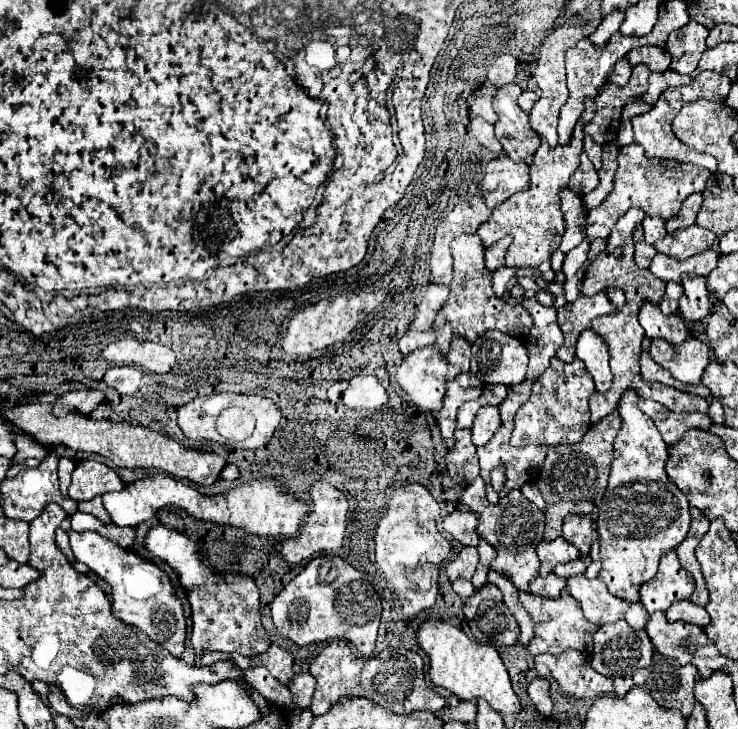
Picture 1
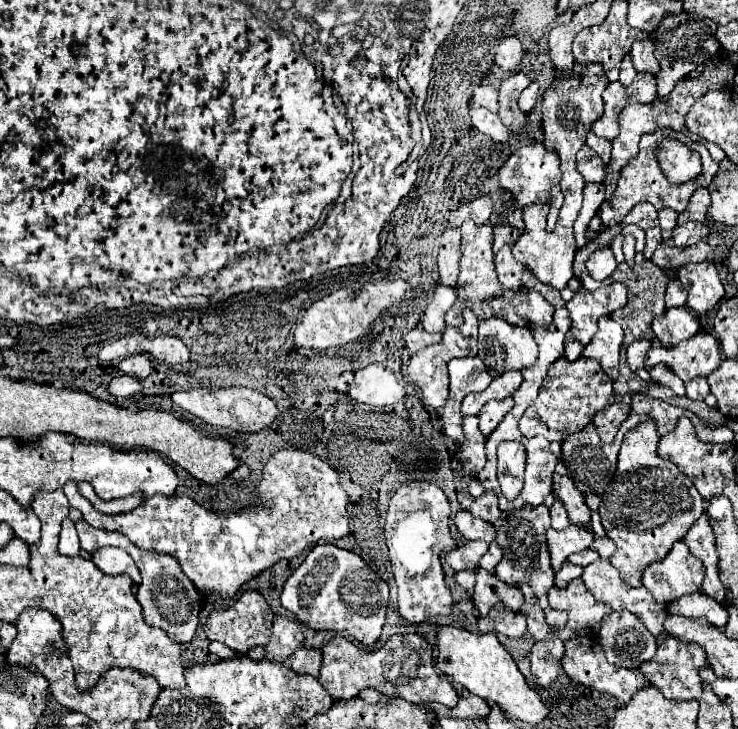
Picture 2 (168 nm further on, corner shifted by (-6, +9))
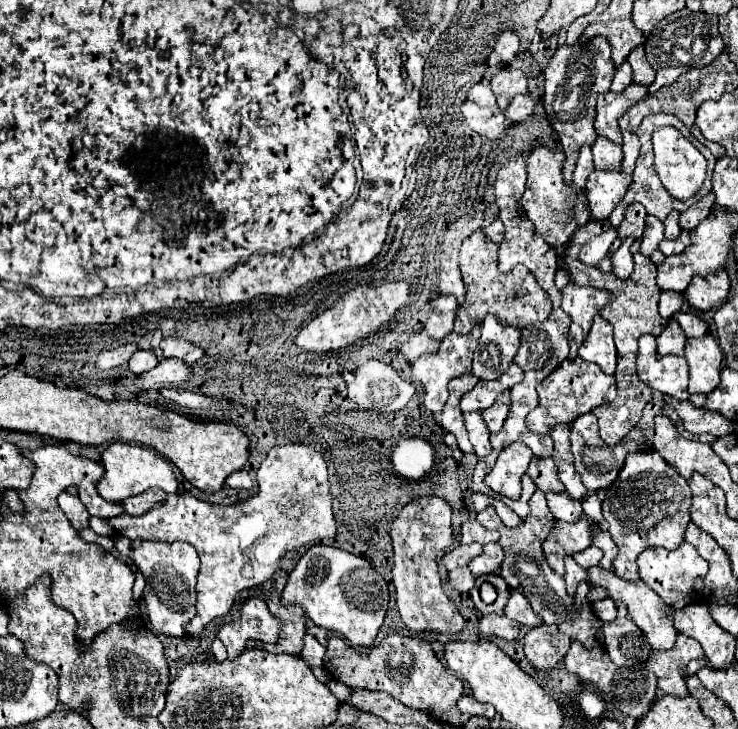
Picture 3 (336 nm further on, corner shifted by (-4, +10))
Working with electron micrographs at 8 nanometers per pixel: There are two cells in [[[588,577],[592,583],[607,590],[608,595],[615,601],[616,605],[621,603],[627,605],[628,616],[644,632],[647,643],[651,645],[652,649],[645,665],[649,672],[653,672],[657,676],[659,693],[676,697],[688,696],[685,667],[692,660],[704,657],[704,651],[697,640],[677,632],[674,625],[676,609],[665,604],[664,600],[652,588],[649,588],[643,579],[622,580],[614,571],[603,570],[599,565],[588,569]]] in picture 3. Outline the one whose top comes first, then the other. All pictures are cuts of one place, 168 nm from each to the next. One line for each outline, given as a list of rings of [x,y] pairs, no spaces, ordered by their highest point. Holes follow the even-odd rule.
[[[599,565],[588,569],[588,577],[592,580],[592,583],[607,590],[608,595],[615,601],[616,605],[621,603],[627,605],[628,616],[644,632],[652,651],[667,651],[673,647],[678,637],[678,632],[674,625],[676,609],[669,604],[665,604],[664,600],[652,588],[649,588],[643,579],[622,580],[614,571],[603,570]]]
[[[678,633],[677,640],[673,647],[665,651],[651,651],[648,661],[645,665],[649,672],[653,672],[657,676],[657,688],[659,693],[664,695],[684,697],[689,695],[689,691],[686,686],[685,667],[692,662],[704,657],[704,651],[701,644],[694,640],[694,638],[688,638],[684,634]]]

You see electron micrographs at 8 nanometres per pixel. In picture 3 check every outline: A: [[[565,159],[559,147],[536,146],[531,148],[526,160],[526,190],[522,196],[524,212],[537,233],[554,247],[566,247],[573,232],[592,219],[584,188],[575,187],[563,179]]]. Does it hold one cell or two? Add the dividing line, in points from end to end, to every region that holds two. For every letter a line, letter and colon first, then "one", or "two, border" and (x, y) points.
A: one

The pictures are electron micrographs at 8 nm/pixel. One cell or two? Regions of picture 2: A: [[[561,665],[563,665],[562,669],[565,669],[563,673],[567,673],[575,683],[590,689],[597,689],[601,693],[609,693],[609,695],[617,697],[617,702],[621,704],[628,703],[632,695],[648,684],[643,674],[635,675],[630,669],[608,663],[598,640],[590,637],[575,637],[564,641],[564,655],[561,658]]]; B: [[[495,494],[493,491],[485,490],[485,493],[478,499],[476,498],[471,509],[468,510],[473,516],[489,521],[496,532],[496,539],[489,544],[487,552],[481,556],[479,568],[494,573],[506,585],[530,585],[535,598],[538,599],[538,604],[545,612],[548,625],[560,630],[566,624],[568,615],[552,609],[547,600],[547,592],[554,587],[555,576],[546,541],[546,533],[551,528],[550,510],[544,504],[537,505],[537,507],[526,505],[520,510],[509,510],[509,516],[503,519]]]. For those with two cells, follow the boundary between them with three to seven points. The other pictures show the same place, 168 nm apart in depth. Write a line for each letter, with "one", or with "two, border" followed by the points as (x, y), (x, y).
A: one
B: two, border (494, 541), (502, 550), (502, 556), (494, 567), (494, 572)

